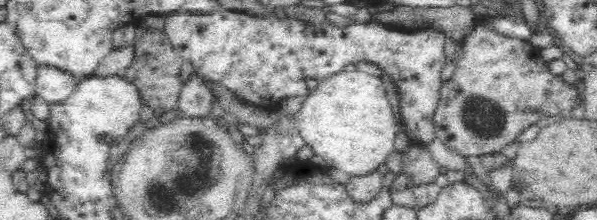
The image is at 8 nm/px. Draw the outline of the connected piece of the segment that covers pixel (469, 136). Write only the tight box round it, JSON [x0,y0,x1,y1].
[434,16,580,158]

